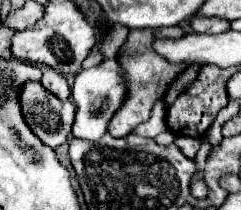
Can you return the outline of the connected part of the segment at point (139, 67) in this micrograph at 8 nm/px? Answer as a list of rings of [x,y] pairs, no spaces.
[[[172,26],[172,28],[158,28],[158,30],[130,30],[130,36],[126,40],[126,44],[122,46],[122,56],[120,56],[120,66],[124,68],[126,76],[128,76],[128,98],[124,102],[124,106],[114,114],[114,118],[108,124],[108,132],[116,138],[124,138],[128,136],[138,124],[146,122],[150,118],[150,108],[154,104],[154,100],[162,94],[162,90],[166,88],[166,80],[168,78],[176,78],[180,68],[172,66],[166,58],[158,56],[152,50],[152,40],[154,38],[162,38],[162,36],[170,36],[170,38],[180,38],[184,36],[182,28]]]

